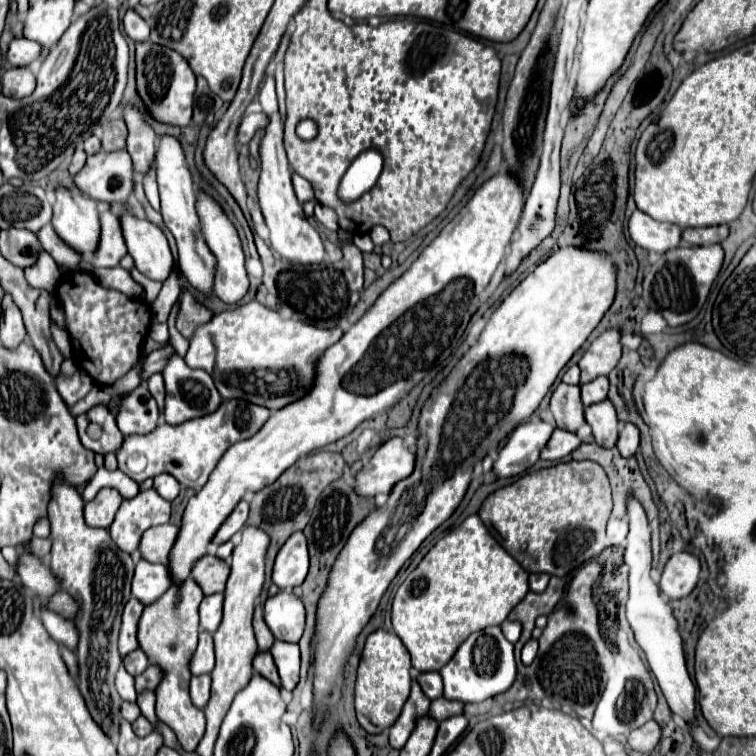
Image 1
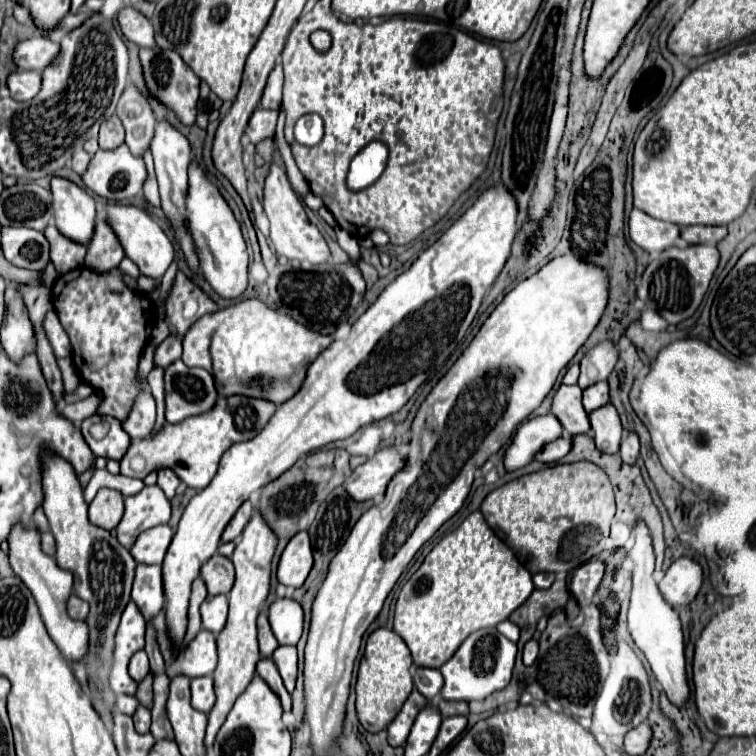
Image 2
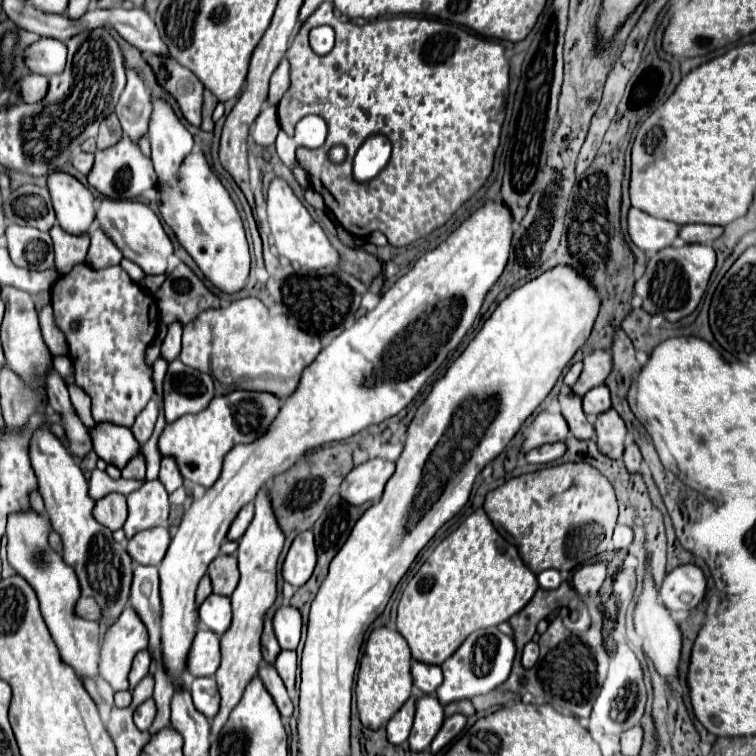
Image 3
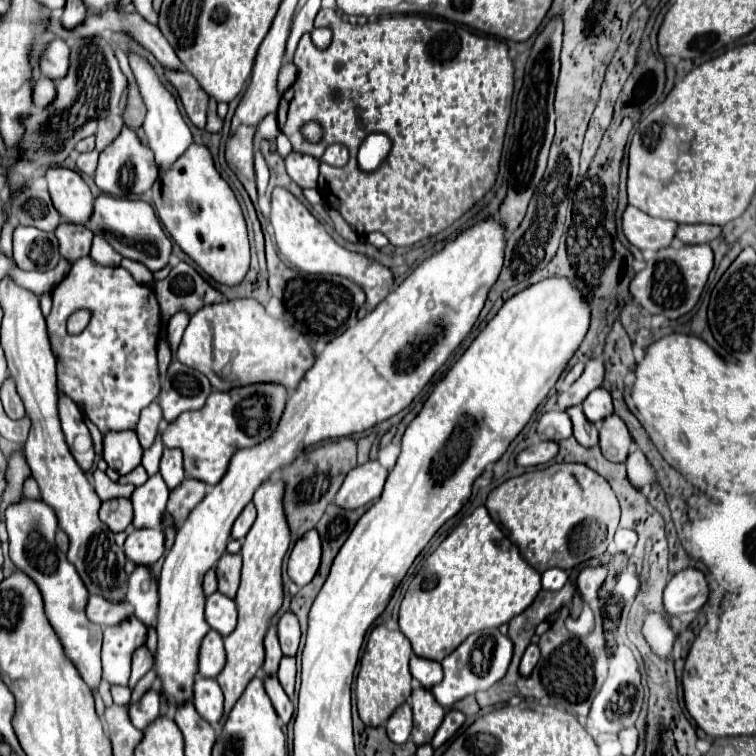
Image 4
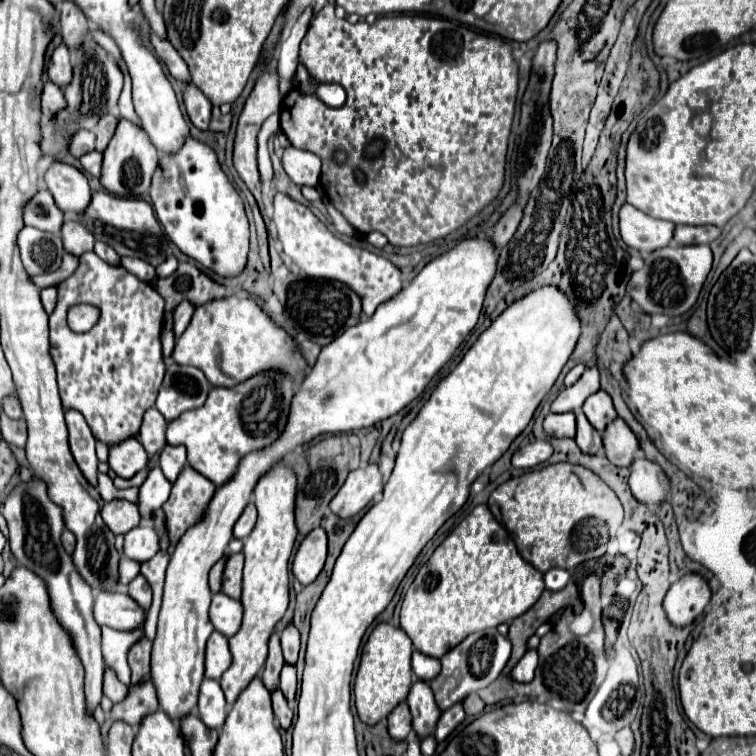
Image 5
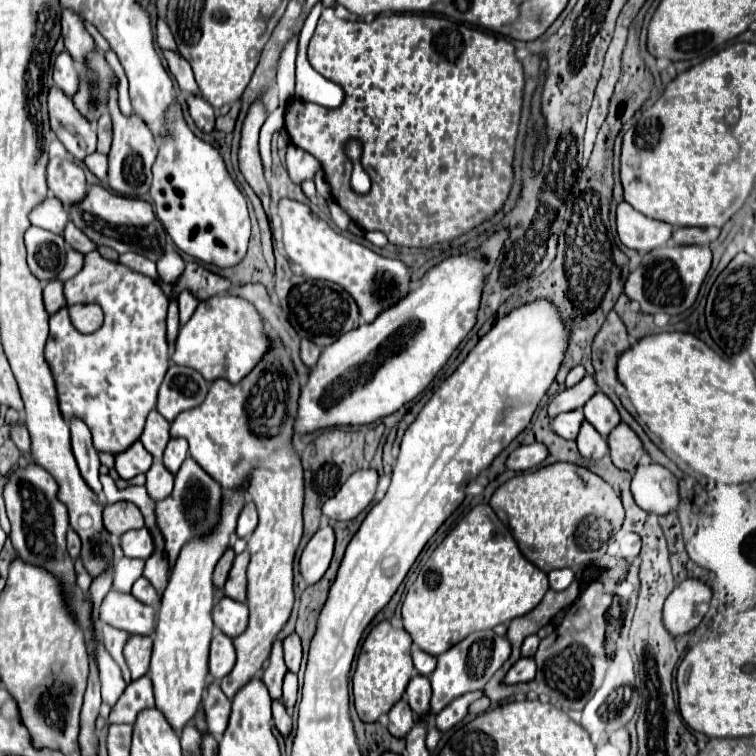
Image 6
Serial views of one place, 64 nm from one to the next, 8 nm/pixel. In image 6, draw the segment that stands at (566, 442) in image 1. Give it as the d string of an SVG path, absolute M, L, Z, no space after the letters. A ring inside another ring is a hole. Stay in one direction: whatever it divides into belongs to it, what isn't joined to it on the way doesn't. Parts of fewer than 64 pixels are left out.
M534 442L528 446L518 446L514 452L510 452L510 456L506 460L506 468L514 470L514 472L530 470L530 468L538 466L546 456L548 456L546 446L540 442Z

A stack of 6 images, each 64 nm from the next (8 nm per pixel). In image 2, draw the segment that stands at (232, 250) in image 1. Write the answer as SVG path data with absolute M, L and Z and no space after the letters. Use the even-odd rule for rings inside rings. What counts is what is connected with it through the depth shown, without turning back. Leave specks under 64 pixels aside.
M190 162L188 166L188 196L186 196L186 210L188 210L188 234L192 236L192 244L196 256L200 260L200 268L208 284L224 298L238 298L248 286L248 252L246 242L240 230L240 224L220 194L220 190L212 184L206 170L198 162Z

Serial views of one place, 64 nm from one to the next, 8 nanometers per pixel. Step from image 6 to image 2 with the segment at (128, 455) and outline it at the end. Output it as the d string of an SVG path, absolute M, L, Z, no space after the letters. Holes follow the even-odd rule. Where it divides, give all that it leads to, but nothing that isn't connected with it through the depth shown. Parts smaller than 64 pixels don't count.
M92 416L92 420L86 418L82 422L82 434L84 434L84 440L90 446L92 454L102 456L106 460L120 462L124 458L124 454L128 452L128 448L130 448L130 436L122 428L122 424L116 418L110 418L110 416L108 418L106 416ZM102 420L108 422L110 428L108 428L108 434L98 440L90 434L90 422L102 422Z

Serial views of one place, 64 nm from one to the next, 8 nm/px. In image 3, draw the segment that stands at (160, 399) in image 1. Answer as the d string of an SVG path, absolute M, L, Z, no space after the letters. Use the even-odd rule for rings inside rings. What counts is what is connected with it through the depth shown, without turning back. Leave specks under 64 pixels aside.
M158 356L158 360L154 362L154 378L156 378L156 392L158 392L158 394L162 394L160 384L162 384L164 376L166 376L166 366L168 366L168 362L164 362L164 358Z

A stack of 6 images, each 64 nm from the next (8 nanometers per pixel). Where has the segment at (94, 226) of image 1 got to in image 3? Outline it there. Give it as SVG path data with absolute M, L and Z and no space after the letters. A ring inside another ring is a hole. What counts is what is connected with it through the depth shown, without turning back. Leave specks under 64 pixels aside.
M56 170L48 174L48 190L58 224L70 234L88 232L94 220L94 196L90 188L78 182L72 174Z

